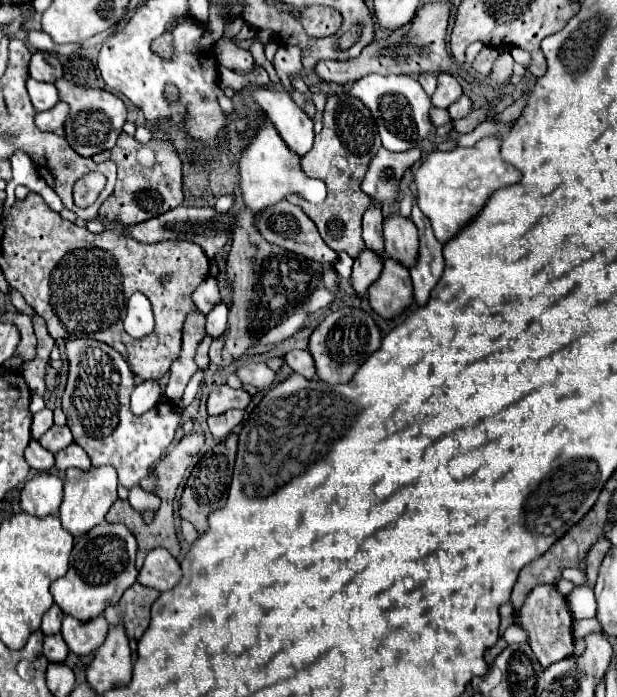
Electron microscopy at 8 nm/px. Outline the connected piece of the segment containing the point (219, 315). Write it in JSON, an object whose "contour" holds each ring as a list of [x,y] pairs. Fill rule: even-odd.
{"contour":[[[221,300],[213,306],[213,310],[207,314],[207,334],[211,334],[213,338],[217,338],[219,334],[223,334],[225,326],[227,326],[227,314],[229,314],[229,306]]]}

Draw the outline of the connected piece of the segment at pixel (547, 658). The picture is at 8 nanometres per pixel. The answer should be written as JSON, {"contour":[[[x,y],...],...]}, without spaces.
{"contour":[[[539,584],[535,586],[529,596],[525,598],[521,610],[515,616],[515,626],[525,630],[527,644],[531,646],[533,654],[537,656],[539,664],[543,668],[551,666],[553,662],[559,662],[573,654],[575,642],[573,642],[573,612],[569,606],[567,596],[563,596],[555,584]]]}

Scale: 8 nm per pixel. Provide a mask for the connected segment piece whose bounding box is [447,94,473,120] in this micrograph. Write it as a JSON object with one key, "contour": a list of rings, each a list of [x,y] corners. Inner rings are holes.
{"contour":[[[463,94],[455,104],[451,104],[451,106],[447,108],[447,112],[451,114],[451,118],[453,118],[453,120],[457,120],[457,118],[465,118],[465,116],[471,112],[471,106],[473,106],[471,98]]]}

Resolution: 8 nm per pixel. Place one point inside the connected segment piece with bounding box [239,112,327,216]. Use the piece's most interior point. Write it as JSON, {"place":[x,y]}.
{"place":[269,170]}

